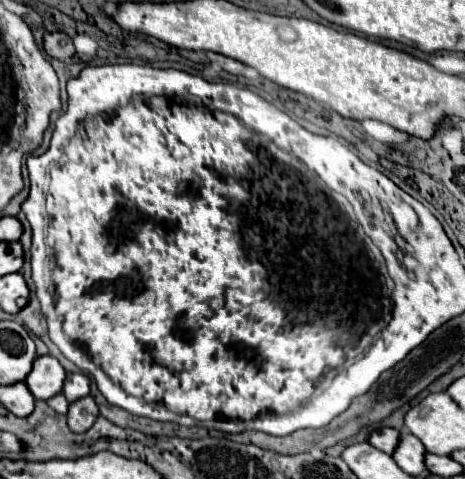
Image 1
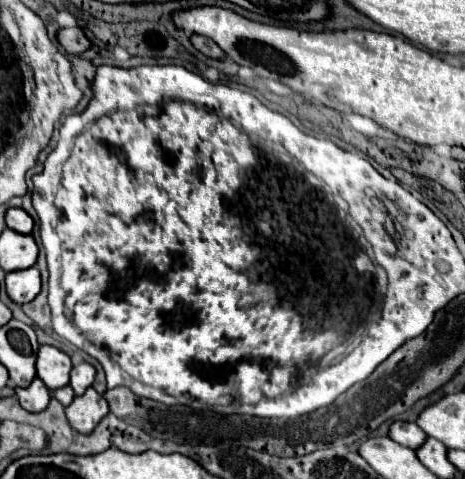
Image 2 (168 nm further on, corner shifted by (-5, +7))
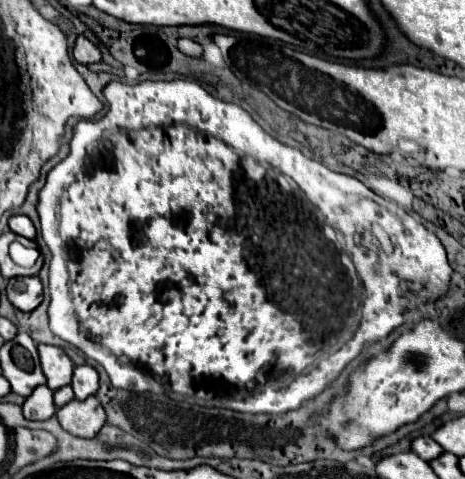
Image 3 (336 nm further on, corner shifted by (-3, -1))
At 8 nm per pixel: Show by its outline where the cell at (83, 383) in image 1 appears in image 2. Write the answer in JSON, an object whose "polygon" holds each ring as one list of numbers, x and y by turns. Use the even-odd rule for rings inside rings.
{"polygon":[[81,362,81,364,73,366,69,384,75,390,75,394,81,396,93,384,93,378,95,378,95,368,91,364,87,364,87,362]]}

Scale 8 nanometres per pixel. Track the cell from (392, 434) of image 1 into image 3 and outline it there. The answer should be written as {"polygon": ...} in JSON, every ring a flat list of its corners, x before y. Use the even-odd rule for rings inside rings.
{"polygon":[[421,436,421,438,415,438,413,440,413,450,423,458,423,460,435,460,439,458,445,450,431,438,431,436]]}

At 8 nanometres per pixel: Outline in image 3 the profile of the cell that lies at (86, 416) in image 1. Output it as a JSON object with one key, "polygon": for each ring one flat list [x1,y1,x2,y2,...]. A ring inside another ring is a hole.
{"polygon":[[89,396,87,400,71,400,57,408,55,416,65,432,79,438,95,438,105,424,105,410,95,396]]}

